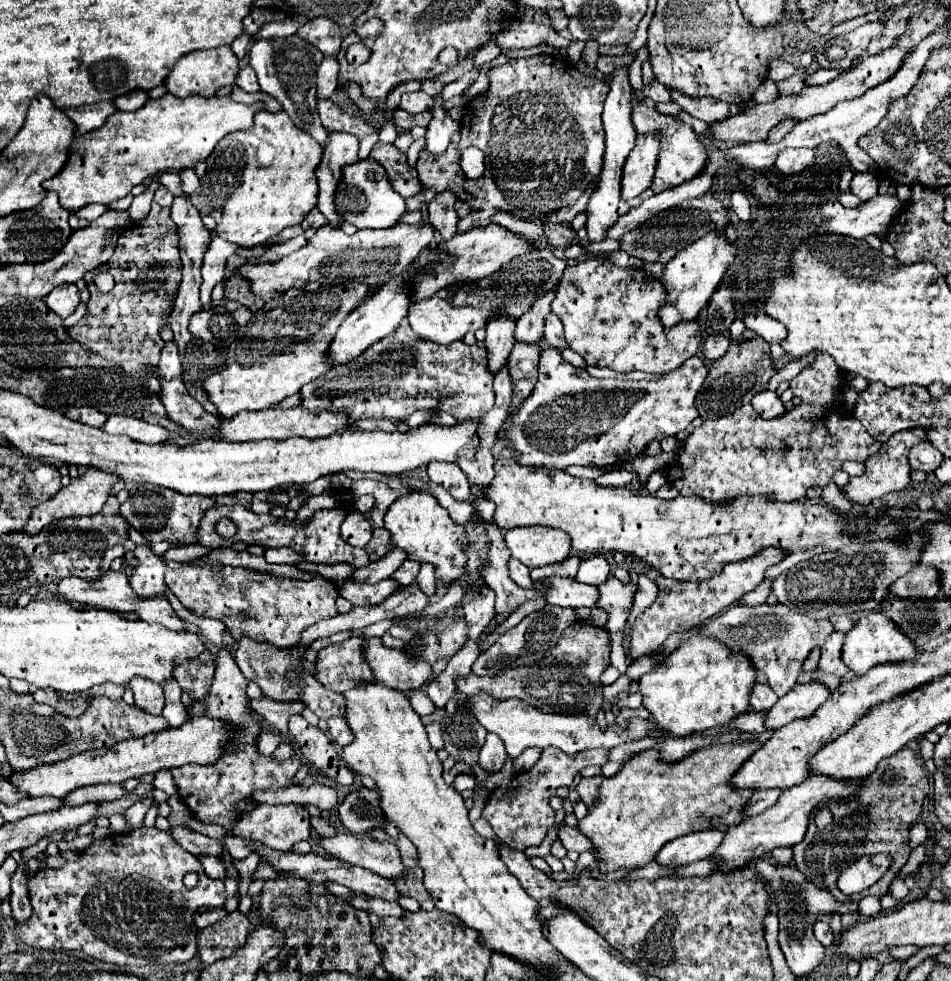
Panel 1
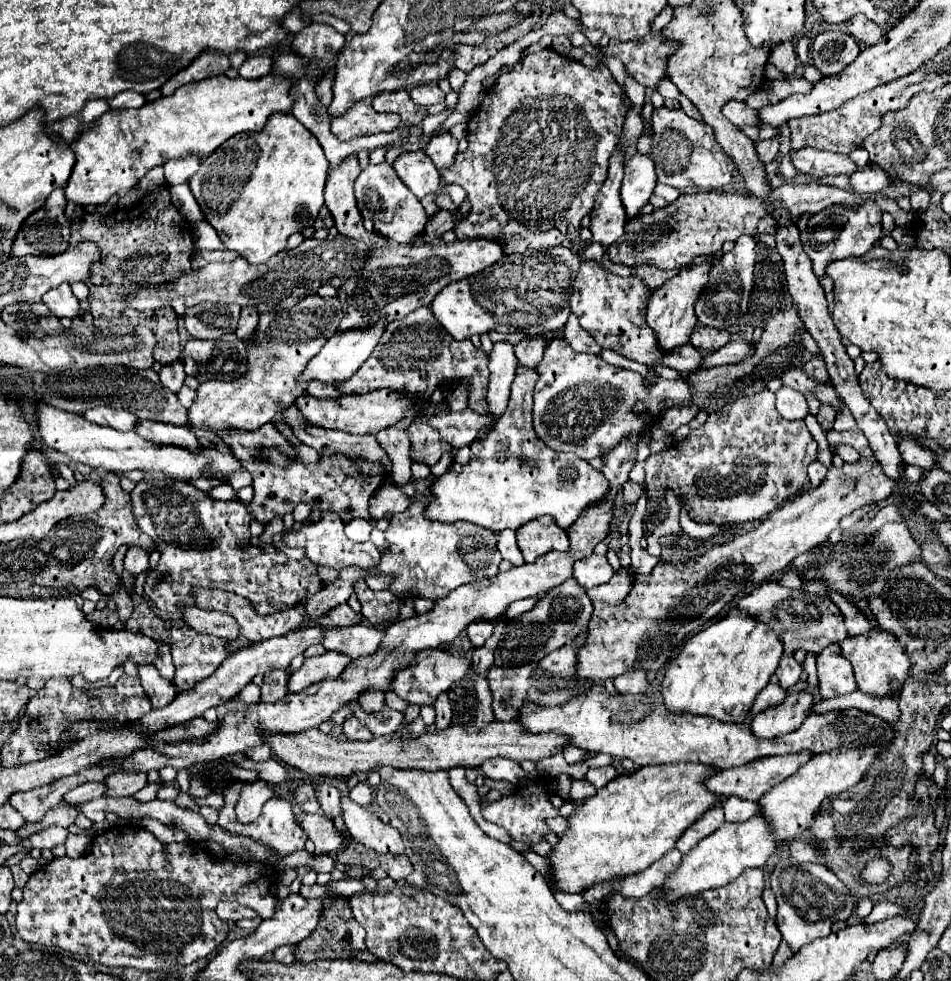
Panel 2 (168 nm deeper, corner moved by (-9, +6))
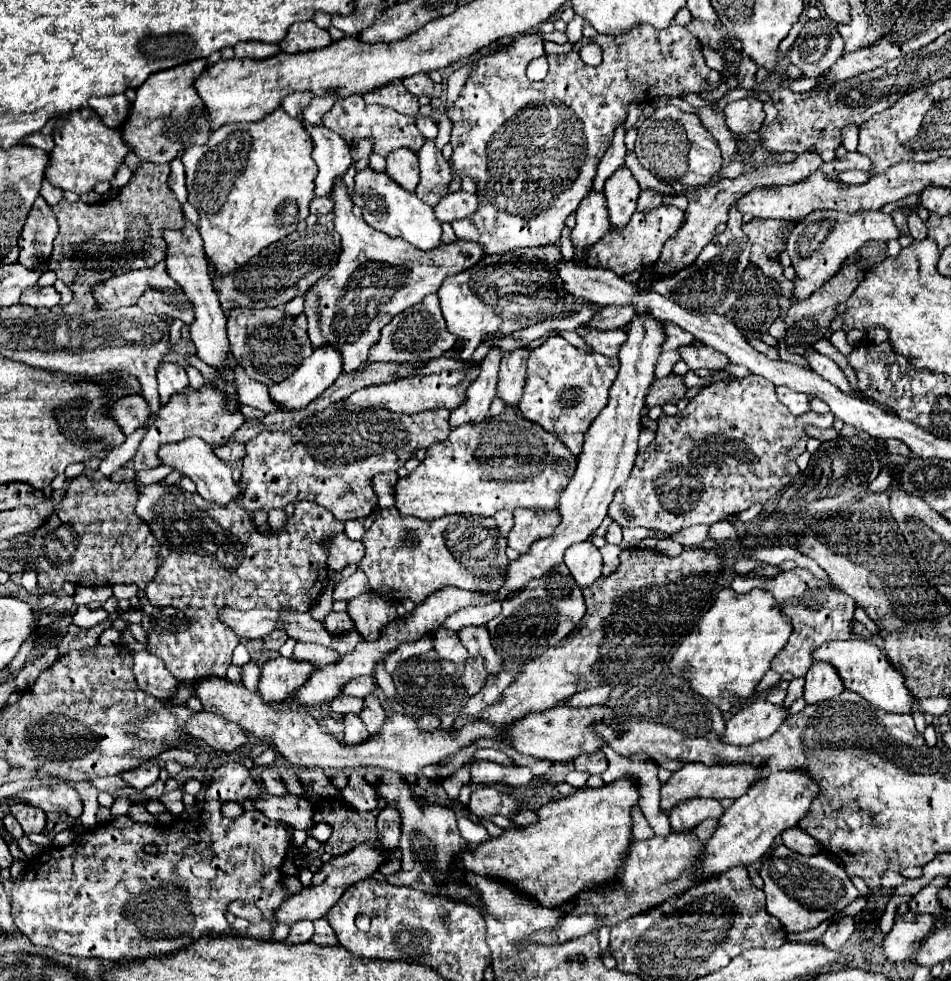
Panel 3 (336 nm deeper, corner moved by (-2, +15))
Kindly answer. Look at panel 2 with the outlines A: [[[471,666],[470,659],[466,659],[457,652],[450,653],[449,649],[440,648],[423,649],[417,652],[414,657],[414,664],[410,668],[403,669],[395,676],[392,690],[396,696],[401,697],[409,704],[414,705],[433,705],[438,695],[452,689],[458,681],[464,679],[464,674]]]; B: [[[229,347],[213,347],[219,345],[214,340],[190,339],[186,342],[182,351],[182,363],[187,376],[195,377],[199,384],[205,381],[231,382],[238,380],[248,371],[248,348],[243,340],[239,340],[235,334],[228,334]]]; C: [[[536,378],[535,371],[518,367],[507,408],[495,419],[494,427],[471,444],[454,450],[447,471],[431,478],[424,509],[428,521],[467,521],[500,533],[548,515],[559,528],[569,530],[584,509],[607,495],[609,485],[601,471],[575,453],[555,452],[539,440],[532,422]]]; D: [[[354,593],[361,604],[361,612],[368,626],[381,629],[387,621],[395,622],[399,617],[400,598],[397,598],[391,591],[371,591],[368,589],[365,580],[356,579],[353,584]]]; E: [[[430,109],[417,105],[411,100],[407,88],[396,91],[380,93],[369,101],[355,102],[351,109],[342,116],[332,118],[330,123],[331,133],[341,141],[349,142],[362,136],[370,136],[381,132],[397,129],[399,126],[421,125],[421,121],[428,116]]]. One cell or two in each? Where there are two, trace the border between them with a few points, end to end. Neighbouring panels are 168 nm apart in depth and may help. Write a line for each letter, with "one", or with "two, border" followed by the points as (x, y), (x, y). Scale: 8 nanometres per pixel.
A: one
B: one
C: one
D: one
E: two, border (370, 101), (371, 105), (378, 112), (394, 112), (402, 125)

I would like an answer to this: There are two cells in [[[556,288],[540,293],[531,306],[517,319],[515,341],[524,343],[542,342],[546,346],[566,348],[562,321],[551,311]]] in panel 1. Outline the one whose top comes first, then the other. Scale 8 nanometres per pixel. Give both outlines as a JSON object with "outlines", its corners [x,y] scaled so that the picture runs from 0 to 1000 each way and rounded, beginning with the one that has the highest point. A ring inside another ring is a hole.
{"outlines":[[[[577,294],[577,296],[568,299],[558,309],[558,312],[544,325],[542,336],[543,349],[570,349],[572,330],[574,322],[576,322],[579,316],[580,306],[585,302],[584,296],[585,294]]],[[[579,316],[576,322],[574,322],[570,350],[584,355],[596,354],[591,327]]]]}

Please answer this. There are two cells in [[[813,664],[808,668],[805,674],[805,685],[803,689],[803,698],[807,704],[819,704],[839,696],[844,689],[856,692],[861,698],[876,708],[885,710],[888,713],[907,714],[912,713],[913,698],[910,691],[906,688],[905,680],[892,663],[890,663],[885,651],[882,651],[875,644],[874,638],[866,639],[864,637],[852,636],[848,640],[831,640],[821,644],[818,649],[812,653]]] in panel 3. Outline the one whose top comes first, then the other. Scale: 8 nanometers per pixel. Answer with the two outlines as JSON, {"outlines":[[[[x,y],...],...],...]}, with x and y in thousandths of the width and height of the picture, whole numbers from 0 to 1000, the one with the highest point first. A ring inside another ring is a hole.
{"outlines":[[[[896,648],[892,652],[874,652],[863,656],[854,666],[855,674],[868,674],[879,681],[889,702],[900,705],[905,712],[921,722],[934,727],[954,728],[959,727],[960,712],[953,701],[952,693],[938,676],[936,676],[931,664],[920,656],[919,650]]],[[[855,674],[846,687],[844,712],[849,718],[861,718],[887,705],[887,697],[876,677]]]]}

